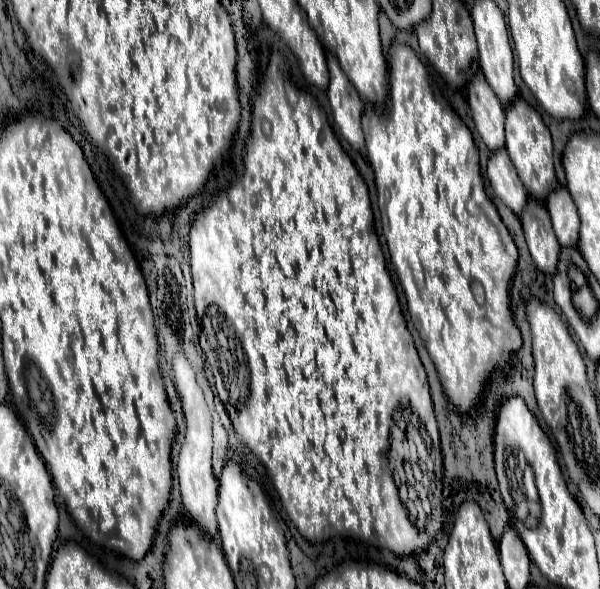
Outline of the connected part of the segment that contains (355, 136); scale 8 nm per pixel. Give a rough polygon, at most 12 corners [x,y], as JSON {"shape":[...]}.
{"shape":[[328,59],[328,99],[342,137],[364,155],[360,127],[364,105],[342,73]]}

